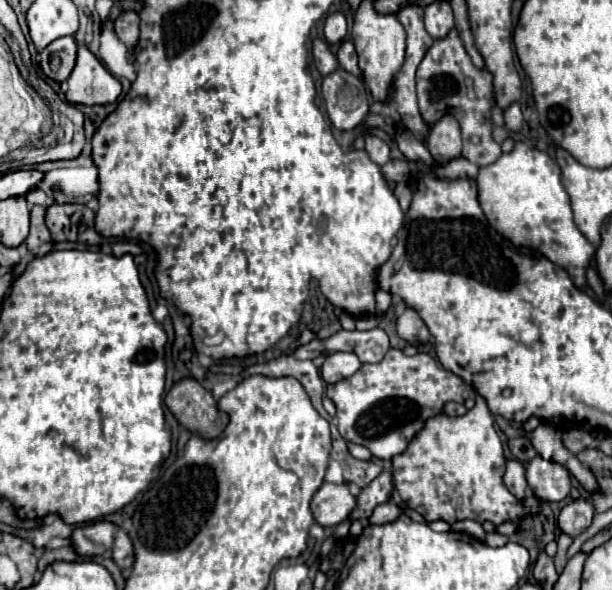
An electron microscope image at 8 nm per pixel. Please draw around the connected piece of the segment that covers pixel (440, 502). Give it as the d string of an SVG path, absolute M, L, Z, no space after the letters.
M474 394L474 400L476 400L476 406L468 410L464 416L450 418L450 416L438 414L438 416L432 416L432 420L426 420L424 428L416 432L416 436L408 442L408 448L402 454L392 458L392 484L396 492L412 510L422 514L426 522L444 520L448 524L454 524L458 520L470 518L480 524L490 520L492 524L498 526L502 522L518 520L540 510L536 498L526 498L524 502L518 502L504 486L502 474L504 474L506 458L504 458L502 442L494 428L494 420L486 406L486 400L478 394Z

